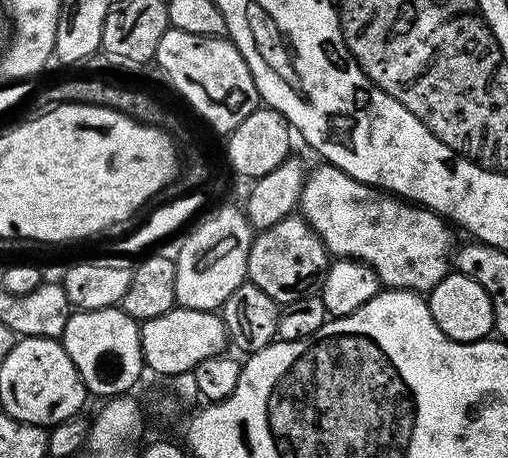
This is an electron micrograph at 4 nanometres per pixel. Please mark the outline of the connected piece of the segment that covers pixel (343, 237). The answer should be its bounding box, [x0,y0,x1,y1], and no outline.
[298,164,454,292]

